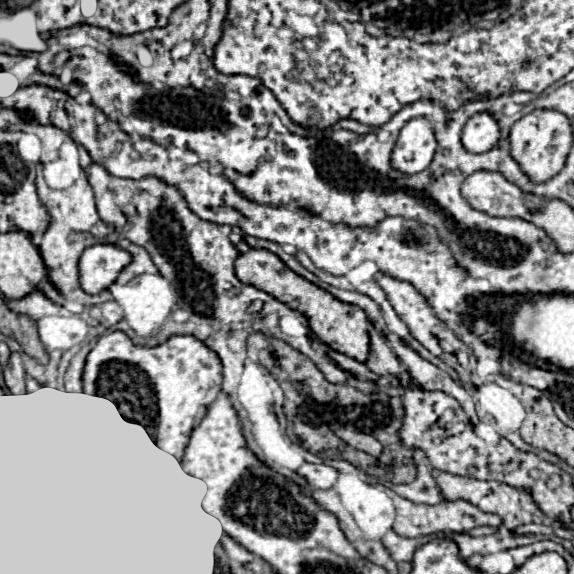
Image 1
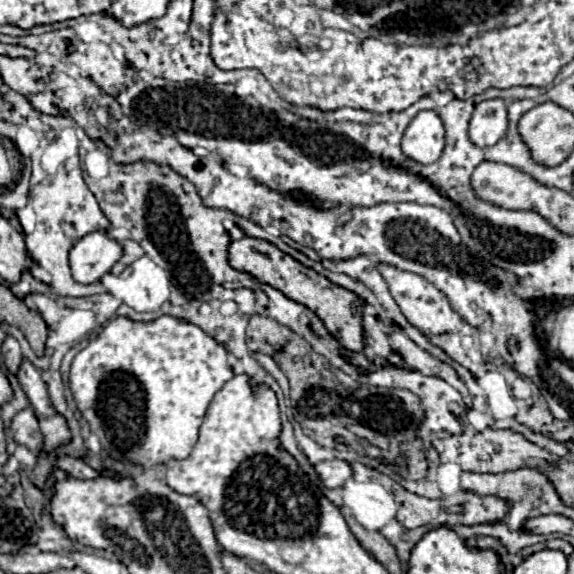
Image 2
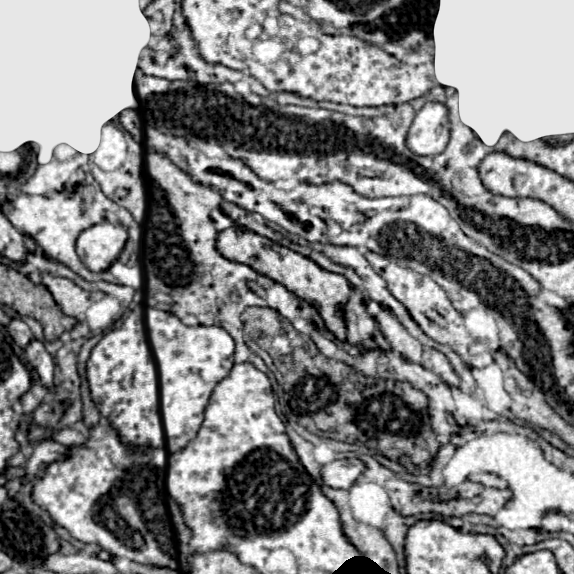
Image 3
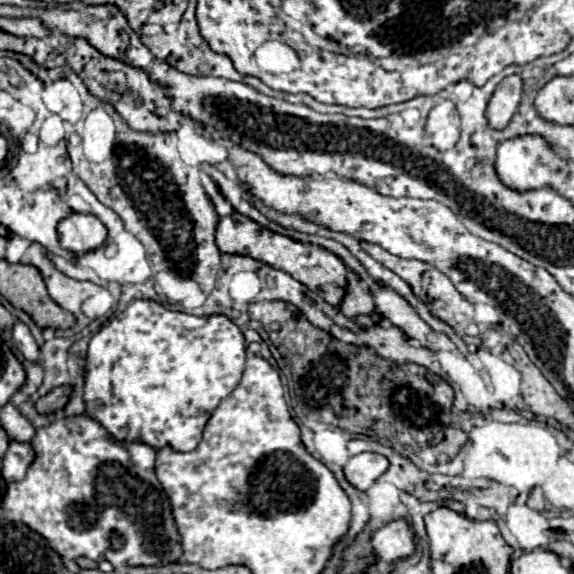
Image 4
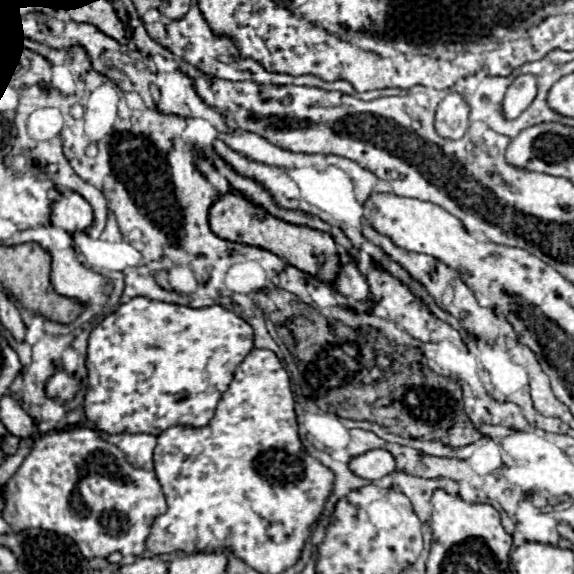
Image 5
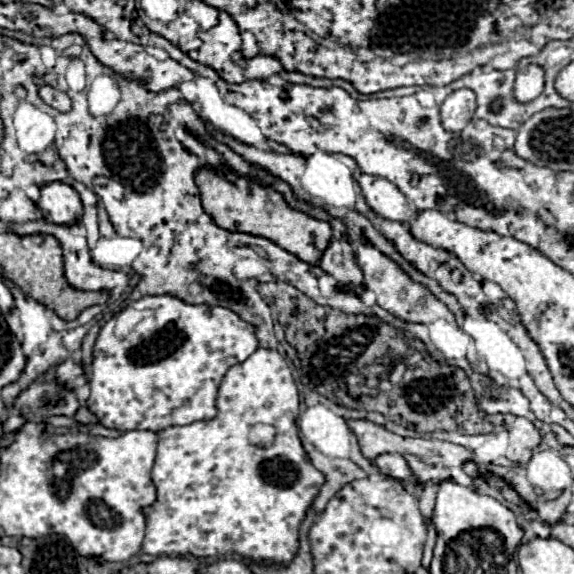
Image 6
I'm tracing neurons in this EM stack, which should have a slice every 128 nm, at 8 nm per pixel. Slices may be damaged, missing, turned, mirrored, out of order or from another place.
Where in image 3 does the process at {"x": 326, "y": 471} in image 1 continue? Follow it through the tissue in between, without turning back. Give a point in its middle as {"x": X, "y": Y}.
{"x": 341, "y": 474}

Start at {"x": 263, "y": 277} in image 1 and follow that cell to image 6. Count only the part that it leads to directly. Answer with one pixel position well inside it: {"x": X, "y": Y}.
{"x": 234, "y": 203}

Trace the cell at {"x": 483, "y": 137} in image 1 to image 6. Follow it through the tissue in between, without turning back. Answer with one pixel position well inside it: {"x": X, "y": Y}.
{"x": 531, "y": 81}

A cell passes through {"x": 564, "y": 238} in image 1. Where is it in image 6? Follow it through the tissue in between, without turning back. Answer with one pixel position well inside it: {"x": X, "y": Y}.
{"x": 561, "y": 140}

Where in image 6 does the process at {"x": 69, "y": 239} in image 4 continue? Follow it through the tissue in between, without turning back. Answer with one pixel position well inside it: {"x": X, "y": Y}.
{"x": 58, "y": 202}

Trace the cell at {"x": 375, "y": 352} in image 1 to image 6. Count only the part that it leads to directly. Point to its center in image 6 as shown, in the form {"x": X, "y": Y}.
{"x": 337, "y": 260}

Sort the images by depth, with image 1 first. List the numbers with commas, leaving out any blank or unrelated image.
1, 2, 3, 4, 5, 6

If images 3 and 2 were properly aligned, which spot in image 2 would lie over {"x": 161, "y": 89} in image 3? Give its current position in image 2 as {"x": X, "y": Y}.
{"x": 173, "y": 87}

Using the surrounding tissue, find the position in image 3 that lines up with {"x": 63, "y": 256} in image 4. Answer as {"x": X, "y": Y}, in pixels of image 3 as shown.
{"x": 78, "y": 255}

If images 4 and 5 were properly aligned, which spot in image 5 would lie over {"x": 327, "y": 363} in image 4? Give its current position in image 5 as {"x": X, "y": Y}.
{"x": 331, "y": 363}

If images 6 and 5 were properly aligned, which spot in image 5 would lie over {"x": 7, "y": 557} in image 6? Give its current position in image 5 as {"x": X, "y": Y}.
{"x": 15, "y": 561}

